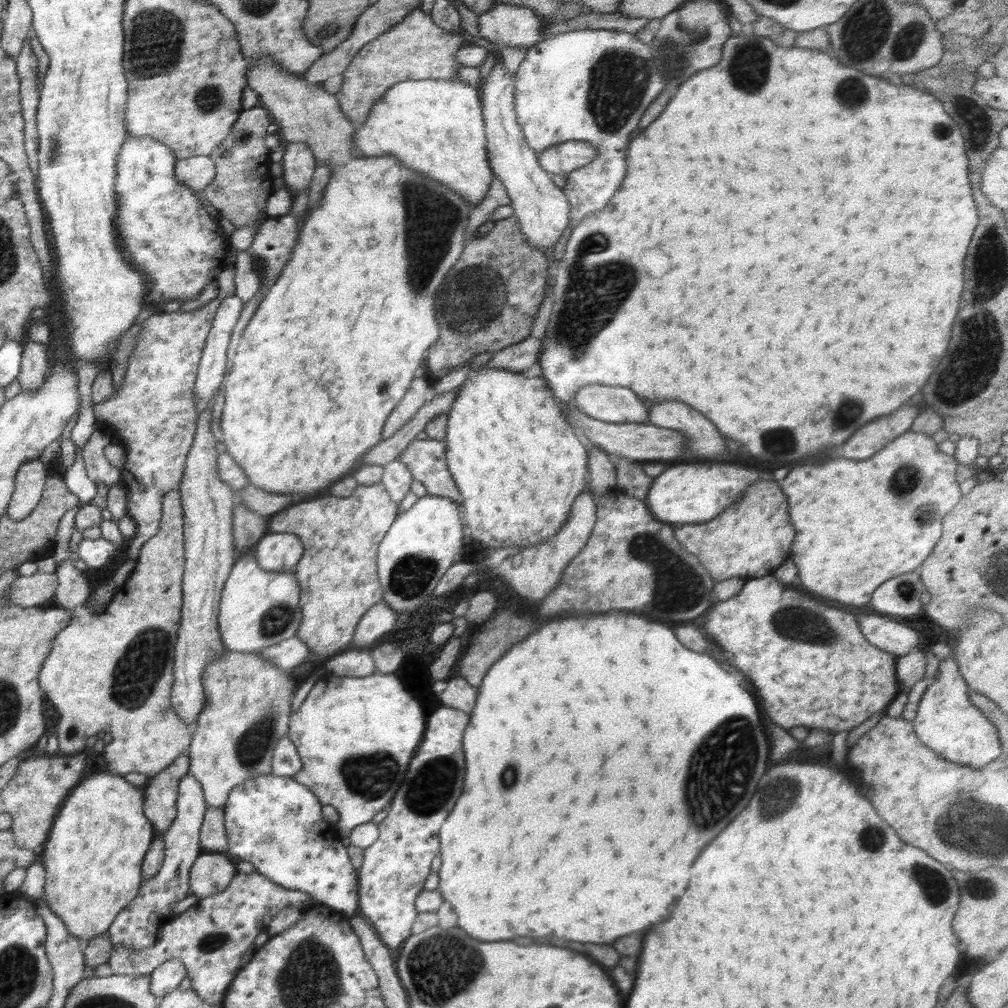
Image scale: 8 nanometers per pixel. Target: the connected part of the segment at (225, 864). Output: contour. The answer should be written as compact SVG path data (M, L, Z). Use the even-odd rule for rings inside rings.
M224 853L201 854L192 865L189 888L192 894L206 898L223 891L238 873L236 859Z

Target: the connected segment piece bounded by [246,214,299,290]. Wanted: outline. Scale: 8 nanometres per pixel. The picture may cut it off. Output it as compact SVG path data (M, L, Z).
M290 214L281 217L268 217L257 230L252 244L246 250L260 264L256 274L260 278L260 287L268 290L280 270L291 257L291 252L297 243L299 223Z

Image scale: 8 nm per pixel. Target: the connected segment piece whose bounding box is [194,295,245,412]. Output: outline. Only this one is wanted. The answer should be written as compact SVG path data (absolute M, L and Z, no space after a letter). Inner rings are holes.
M236 295L224 298L217 306L217 311L211 322L211 329L206 337L203 353L201 354L197 370L198 374L196 377L194 392L199 412L202 412L208 405L212 406L214 403L216 388L218 388L220 382L224 380L226 362L228 362L226 359L226 350L228 350L228 344L230 344L230 338L232 338L234 325L238 322L238 317L244 306L245 304L242 303L242 300Z

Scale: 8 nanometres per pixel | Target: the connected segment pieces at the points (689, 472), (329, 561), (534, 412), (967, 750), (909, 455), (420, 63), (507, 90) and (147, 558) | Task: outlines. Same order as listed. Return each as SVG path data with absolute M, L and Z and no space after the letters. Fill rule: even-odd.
M704 462L704 464L680 464L659 474L648 491L645 502L656 520L676 524L703 523L726 511L726 508L740 501L746 488L752 487L759 478L766 478L766 472L754 468L742 468L728 462Z
M376 483L368 486L358 485L346 498L338 498L326 492L324 496L300 501L270 517L267 529L271 533L292 533L302 541L304 553L300 562L294 566L294 573L301 588L299 605L302 611L297 637L304 641L318 660L328 660L349 648L360 618L363 618L371 606L382 601L382 586L376 576L376 550L378 544L382 544L384 534L398 518L398 514L399 505L392 502L381 483Z
M501 368L472 370L461 384L454 402L446 413L448 420L444 441L447 450L447 467L463 499L460 506L462 511L461 519L464 526L470 528L474 540L479 541L484 547L494 548L495 550L514 547L526 550L532 544L536 544L540 540L547 540L548 537L556 534L567 521L568 516L570 516L572 503L576 502L576 498L580 498L580 492L584 492L589 488L587 469L589 455L586 452L587 444L569 425L563 410L553 396L553 392L549 390L544 378L542 376L530 378Z
M954 646L952 653L939 663L938 674L934 681L921 696L918 704L916 717L913 720L913 727L918 738L933 751L939 753L942 758L954 764L968 766L968 768L984 768L994 759L1002 758L1001 740L999 739L998 729L995 724L982 712L982 709L974 706L968 696L969 686L965 678L959 673L959 666L955 655Z
M910 430L894 438L893 441L889 442L888 446L884 446L875 455L864 460L835 459L830 460L830 462L812 464L812 466L810 464L802 464L802 466L792 468L788 472L788 476L780 482L780 486L784 496L786 496L786 502L789 504L788 518L790 518L794 528L796 528L796 538L792 541L789 558L797 566L798 578L802 586L818 596L837 600L846 605L869 606L872 593L878 586L890 580L890 578L900 576L919 567L934 552L934 548L936 548L936 544L942 536L944 518L962 498L960 484L956 480L956 468L958 468L956 459L952 455L940 451L931 436Z
M421 9L408 12L404 22L392 25L380 38L368 42L351 60L342 74L344 84L334 95L340 110L357 126L367 121L369 110L384 91L397 82L424 79L455 79L462 65L454 58L454 53L462 47L467 34L454 35L436 26L428 13Z
M498 63L492 66L490 74L481 82L479 92L486 132L486 150L493 175L504 185L510 197L513 216L519 222L520 232L527 238L529 246L545 251L555 246L562 232L569 226L571 208L567 196L540 166L537 153L526 143L522 134L515 113L514 79L504 64Z
M170 490L162 503L158 532L142 546L130 578L121 584L102 615L93 616L86 610L88 585L83 571L72 564L72 557L64 558L55 571L59 579L55 590L56 602L71 612L71 625L56 636L54 648L40 672L39 682L47 691L49 702L60 714L55 734L58 753L67 756L80 754L86 748L87 738L106 731L113 736L107 747L107 758L110 771L115 775L138 773L153 777L184 754L182 751L188 748L194 734L194 724L188 726L174 712L170 698L175 681L174 645L181 624L185 565L184 510L179 490Z

